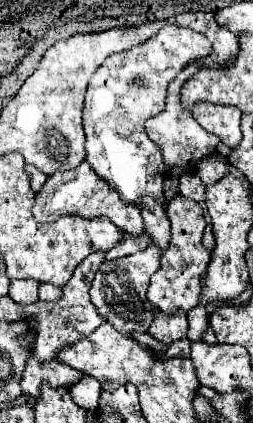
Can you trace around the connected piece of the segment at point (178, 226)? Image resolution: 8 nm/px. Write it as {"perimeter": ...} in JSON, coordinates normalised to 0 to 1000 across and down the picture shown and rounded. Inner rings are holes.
{"perimeter":[[[696,461],[680,475],[664,475],[656,504],[664,504],[664,518],[680,532],[680,565],[664,574],[664,589],[648,589],[648,598],[632,603],[640,631],[601,650],[577,702],[640,740],[680,745],[704,730],[751,735],[759,726],[783,721],[791,688],[798,688],[791,660],[814,645],[830,598],[798,579],[798,551],[806,551],[814,522],[798,508],[798,489],[775,475],[719,466],[719,461]]]}

